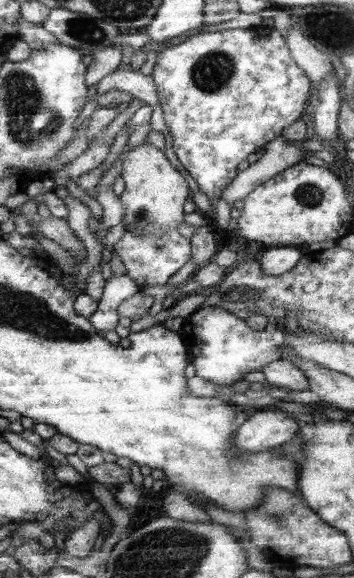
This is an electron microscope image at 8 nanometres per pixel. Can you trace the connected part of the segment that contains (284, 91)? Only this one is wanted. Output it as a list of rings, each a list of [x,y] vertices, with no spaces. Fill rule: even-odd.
[[[258,26],[248,29],[228,29],[226,31],[218,31],[215,33],[203,32],[182,41],[172,47],[167,47],[161,51],[156,59],[156,65],[152,71],[152,77],[158,84],[158,92],[160,93],[160,104],[164,111],[164,120],[169,129],[169,133],[173,138],[173,149],[178,157],[181,165],[188,171],[193,180],[198,182],[200,189],[211,201],[212,207],[215,209],[216,202],[222,198],[222,191],[234,181],[239,174],[238,165],[242,161],[246,161],[252,153],[262,151],[270,142],[277,137],[281,137],[284,129],[288,125],[292,125],[294,121],[298,121],[300,117],[304,117],[306,104],[310,99],[310,91],[312,91],[312,83],[310,83],[309,75],[297,64],[293,57],[286,38],[278,29],[267,26]]]

